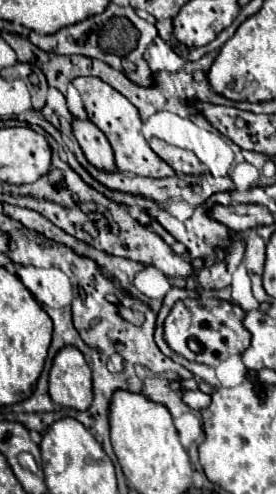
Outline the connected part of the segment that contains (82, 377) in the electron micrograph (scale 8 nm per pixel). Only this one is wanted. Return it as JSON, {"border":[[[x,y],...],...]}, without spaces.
{"border":[[[63,347],[53,357],[49,371],[49,395],[61,407],[85,411],[93,401],[91,367],[77,347]]]}

